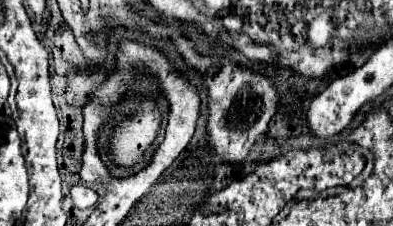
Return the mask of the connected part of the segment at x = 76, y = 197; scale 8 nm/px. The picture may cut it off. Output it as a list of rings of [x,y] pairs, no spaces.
[[[73,185],[69,195],[71,195],[71,201],[77,209],[91,209],[97,201],[97,193],[85,185]]]

